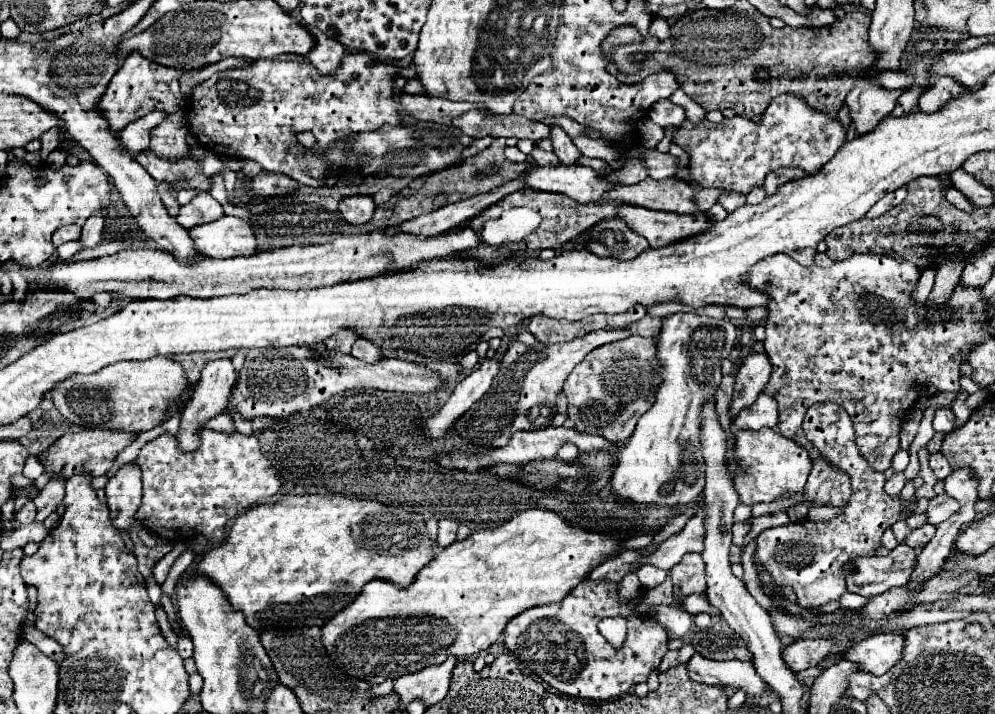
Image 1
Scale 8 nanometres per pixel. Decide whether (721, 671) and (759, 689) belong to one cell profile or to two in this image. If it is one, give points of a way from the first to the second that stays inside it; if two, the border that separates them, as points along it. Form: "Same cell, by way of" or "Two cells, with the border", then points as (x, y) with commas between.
Same cell, by way of (740, 673)

